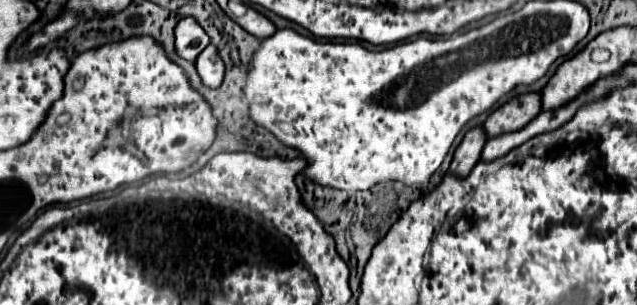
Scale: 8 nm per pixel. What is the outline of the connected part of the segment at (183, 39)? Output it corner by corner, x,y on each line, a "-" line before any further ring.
184,17
178,21
176,25
176,53
194,63
196,57
200,55
200,51
210,43
206,31
192,19
192,17

